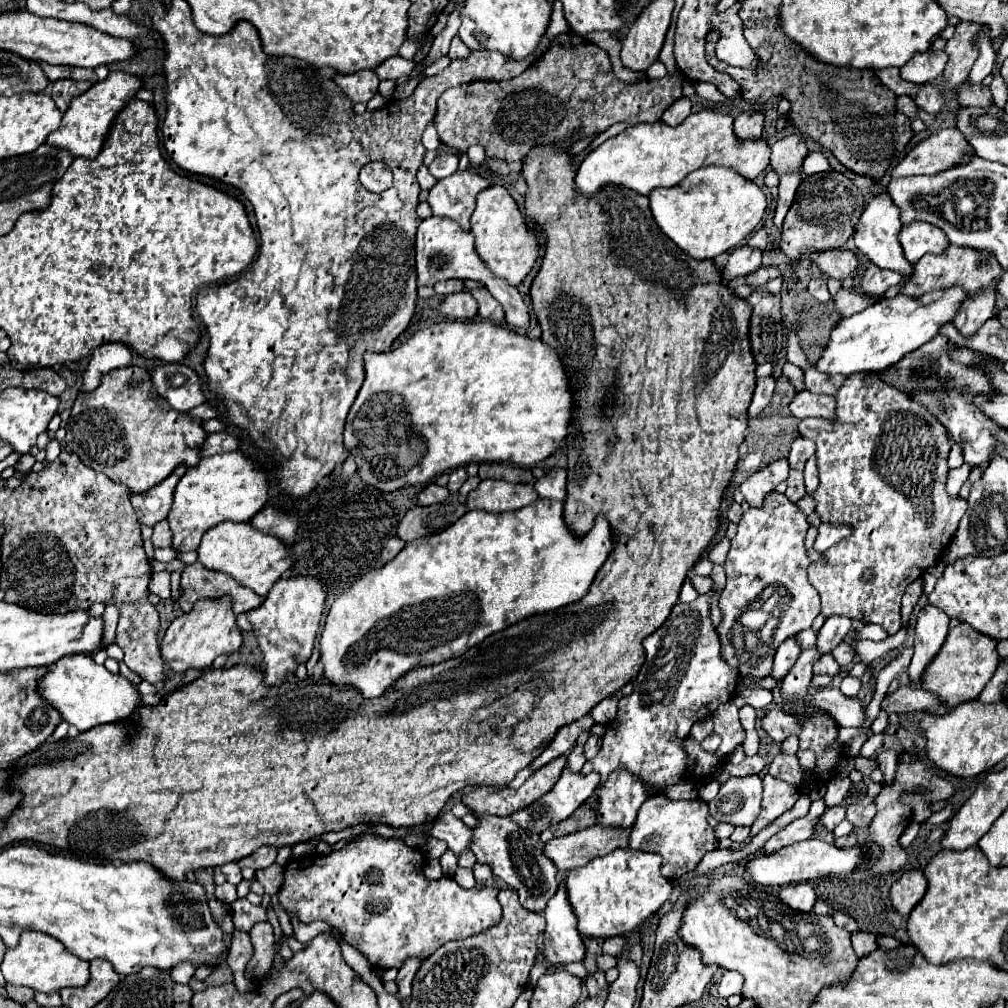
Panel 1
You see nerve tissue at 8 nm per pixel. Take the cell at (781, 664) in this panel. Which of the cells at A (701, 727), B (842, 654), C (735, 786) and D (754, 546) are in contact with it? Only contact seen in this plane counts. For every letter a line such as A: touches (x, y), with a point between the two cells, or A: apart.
A: apart
B: apart
C: apart
D: touches (776, 651)

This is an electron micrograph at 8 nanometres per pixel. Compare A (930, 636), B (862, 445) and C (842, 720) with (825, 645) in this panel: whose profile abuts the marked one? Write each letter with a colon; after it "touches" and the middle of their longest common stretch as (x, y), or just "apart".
A: apart
B: touches (840, 615)
C: apart

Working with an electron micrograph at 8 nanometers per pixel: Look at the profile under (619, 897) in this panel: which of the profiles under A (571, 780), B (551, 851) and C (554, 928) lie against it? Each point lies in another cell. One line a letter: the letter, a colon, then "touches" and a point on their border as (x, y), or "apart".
A: apart
B: touches (594, 859)
C: touches (571, 908)

